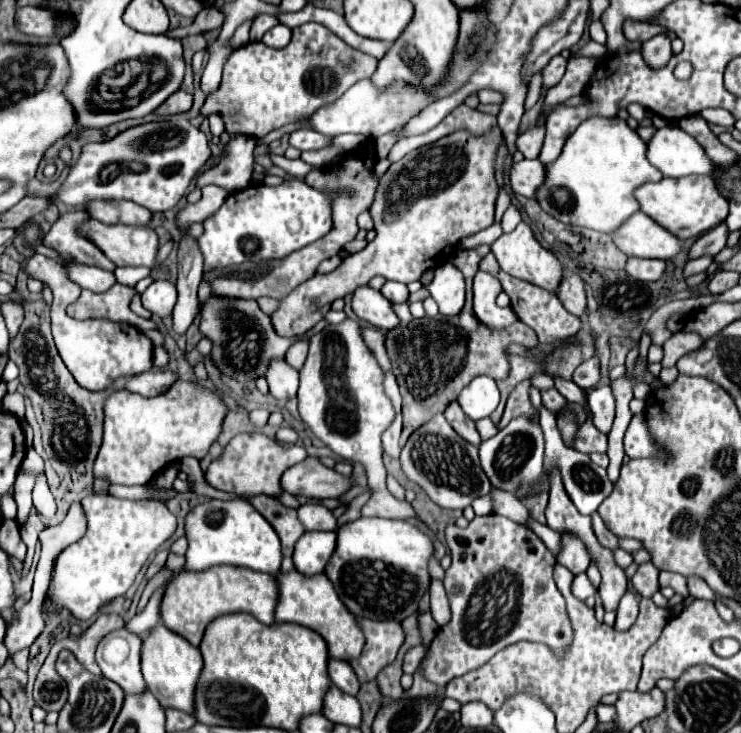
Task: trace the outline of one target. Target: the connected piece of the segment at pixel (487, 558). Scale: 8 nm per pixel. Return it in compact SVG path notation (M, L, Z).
M499 514L475 516L467 528L449 524L445 536L453 562L445 572L443 584L451 602L453 618L449 624L439 628L427 650L427 656L421 662L419 672L423 672L425 680L437 686L445 686L453 678L477 670L505 646L521 640L547 644L551 652L555 652L555 658L563 658L567 654L567 648L571 646L573 628L565 610L565 600L553 580L555 558L541 542L541 538L533 530L527 530L525 526L519 526Z

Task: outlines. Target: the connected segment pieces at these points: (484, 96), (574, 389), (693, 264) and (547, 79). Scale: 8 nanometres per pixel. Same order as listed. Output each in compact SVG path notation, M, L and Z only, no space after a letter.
M480 90L478 92L478 98L482 104L503 104L503 96L499 96L499 92L495 90Z
M553 376L553 382L555 382L555 388L559 390L559 394L565 398L565 400L573 400L573 402L577 402L577 404L581 404L581 406L587 406L587 400L585 400L585 396L583 396L583 390L579 388L579 386L575 386L573 382L569 382L569 380L565 380L565 378L559 378L559 376Z
M701 256L701 258L697 258L697 260L689 260L689 262L685 264L685 268L683 268L683 276L689 278L689 276L693 276L693 274L701 274L701 272L707 270L707 266L709 266L711 262L713 262L711 256Z
M563 56L551 58L551 62L541 72L543 74L543 88L553 88L563 78L565 66L567 66L567 60Z

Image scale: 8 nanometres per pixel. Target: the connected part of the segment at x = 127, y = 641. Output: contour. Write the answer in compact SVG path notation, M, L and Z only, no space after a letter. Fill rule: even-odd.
M125 628L107 634L97 646L97 664L105 678L117 682L127 694L145 692L145 680L139 666L141 638Z

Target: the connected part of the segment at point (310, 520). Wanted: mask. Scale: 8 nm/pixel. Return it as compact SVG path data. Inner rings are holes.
M310 502L299 508L299 520L303 522L305 530L335 530L337 518L329 508L319 502Z

